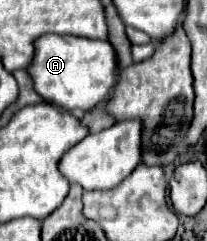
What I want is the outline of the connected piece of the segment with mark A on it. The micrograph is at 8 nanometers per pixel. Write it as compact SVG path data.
M41 35L35 41L35 59L29 67L29 75L37 93L53 105L65 105L87 111L99 105L107 93L119 83L119 67L115 49L109 41L71 37L71 35Z

